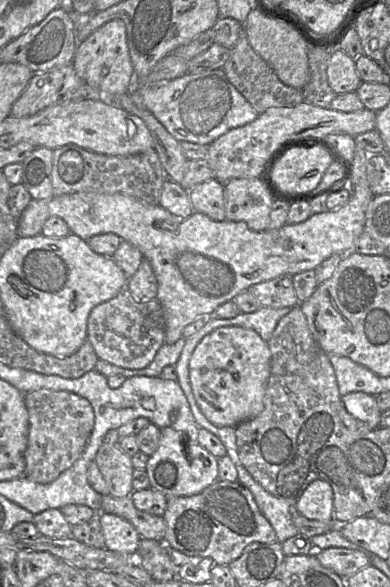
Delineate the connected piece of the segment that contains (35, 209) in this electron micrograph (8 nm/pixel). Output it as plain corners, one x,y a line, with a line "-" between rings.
355,146
351,162
350,192
348,203
340,208
312,214
306,221
285,224
278,229
253,231
243,221
215,221
200,212
182,218
170,213
160,204
152,205
123,194
73,193
53,196
50,199
32,199
19,215
19,237
42,234
42,227
50,216
59,216
68,225
70,232
88,241
104,233
115,233
135,247
147,259
157,279
157,299
165,317
165,343
174,344
183,335
184,328
199,317
210,317
218,306
247,291
251,286
283,275
295,275
315,268
334,254
346,255
353,251
365,225
365,213
374,197
367,179
368,154
361,146

